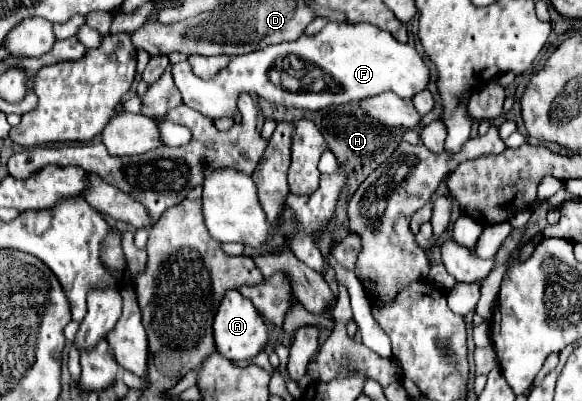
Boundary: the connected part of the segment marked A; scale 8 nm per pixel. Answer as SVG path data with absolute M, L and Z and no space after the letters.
M229 289L217 309L217 315L213 319L213 339L215 349L219 355L225 355L229 361L243 361L249 357L255 357L267 343L267 325L263 317L257 313L253 303L245 299L237 289Z

